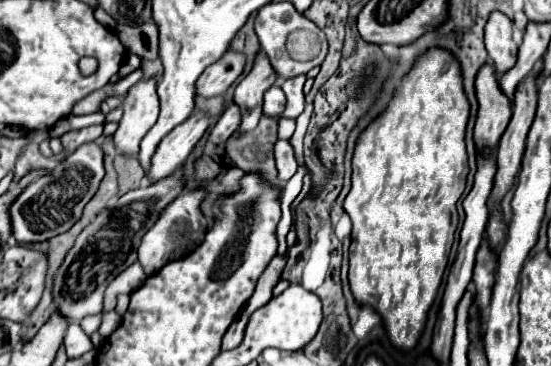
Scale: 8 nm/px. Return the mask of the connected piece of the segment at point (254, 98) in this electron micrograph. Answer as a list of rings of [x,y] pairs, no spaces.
[[[259,51],[255,55],[249,75],[235,89],[233,101],[243,111],[243,123],[241,123],[239,131],[251,131],[253,127],[257,127],[257,123],[263,115],[261,113],[263,95],[269,87],[273,87],[277,83],[277,79],[279,77],[275,77],[275,73],[271,73],[271,65],[267,65],[267,57],[263,57],[263,51]]]

